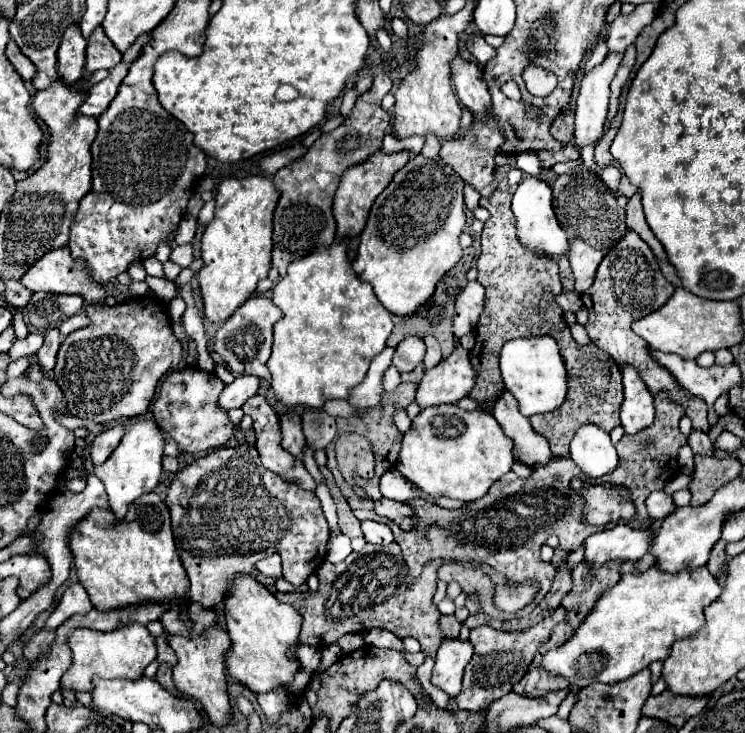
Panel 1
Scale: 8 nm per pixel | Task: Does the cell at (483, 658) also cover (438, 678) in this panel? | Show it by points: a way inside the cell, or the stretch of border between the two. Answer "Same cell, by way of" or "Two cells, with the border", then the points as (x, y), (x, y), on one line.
Two cells, with the border (455, 699), (461, 692), (464, 672), (474, 653), (474, 645), (469, 640)

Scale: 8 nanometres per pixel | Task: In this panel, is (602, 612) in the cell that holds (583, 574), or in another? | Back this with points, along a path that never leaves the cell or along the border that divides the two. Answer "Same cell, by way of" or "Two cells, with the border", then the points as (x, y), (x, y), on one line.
Two cells, with the border (578, 625), (584, 620), (585, 615), (588, 615), (588, 612), (592, 610), (593, 605), (602, 595), (602, 592), (617, 584), (618, 581)

